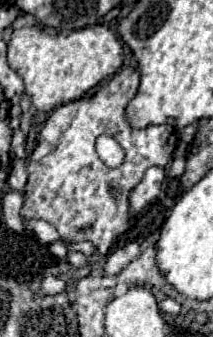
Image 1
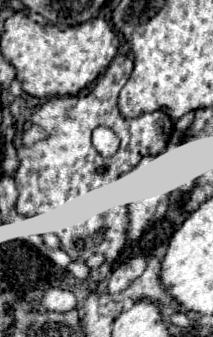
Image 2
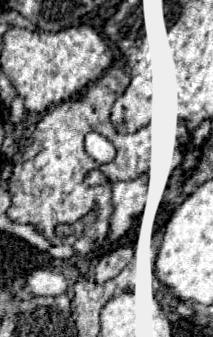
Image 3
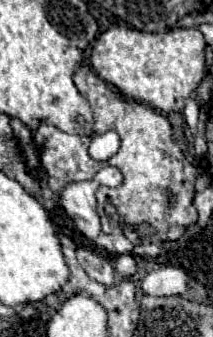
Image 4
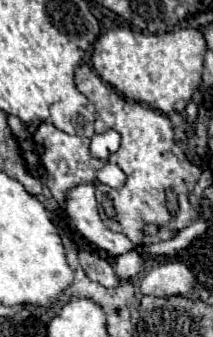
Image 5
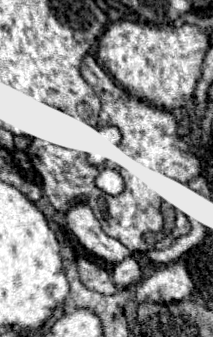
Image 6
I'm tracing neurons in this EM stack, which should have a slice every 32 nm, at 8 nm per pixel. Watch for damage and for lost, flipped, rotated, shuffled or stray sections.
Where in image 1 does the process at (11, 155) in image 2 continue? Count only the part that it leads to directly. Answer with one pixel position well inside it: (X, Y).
(17, 177)

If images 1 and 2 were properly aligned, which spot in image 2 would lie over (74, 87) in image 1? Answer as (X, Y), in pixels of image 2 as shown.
(72, 82)

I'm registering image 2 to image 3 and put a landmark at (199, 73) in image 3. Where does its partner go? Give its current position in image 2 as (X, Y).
(182, 65)

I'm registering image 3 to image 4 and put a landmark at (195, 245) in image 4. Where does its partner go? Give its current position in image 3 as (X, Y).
(9, 245)

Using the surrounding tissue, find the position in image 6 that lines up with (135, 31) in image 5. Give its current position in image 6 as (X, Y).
(140, 21)

